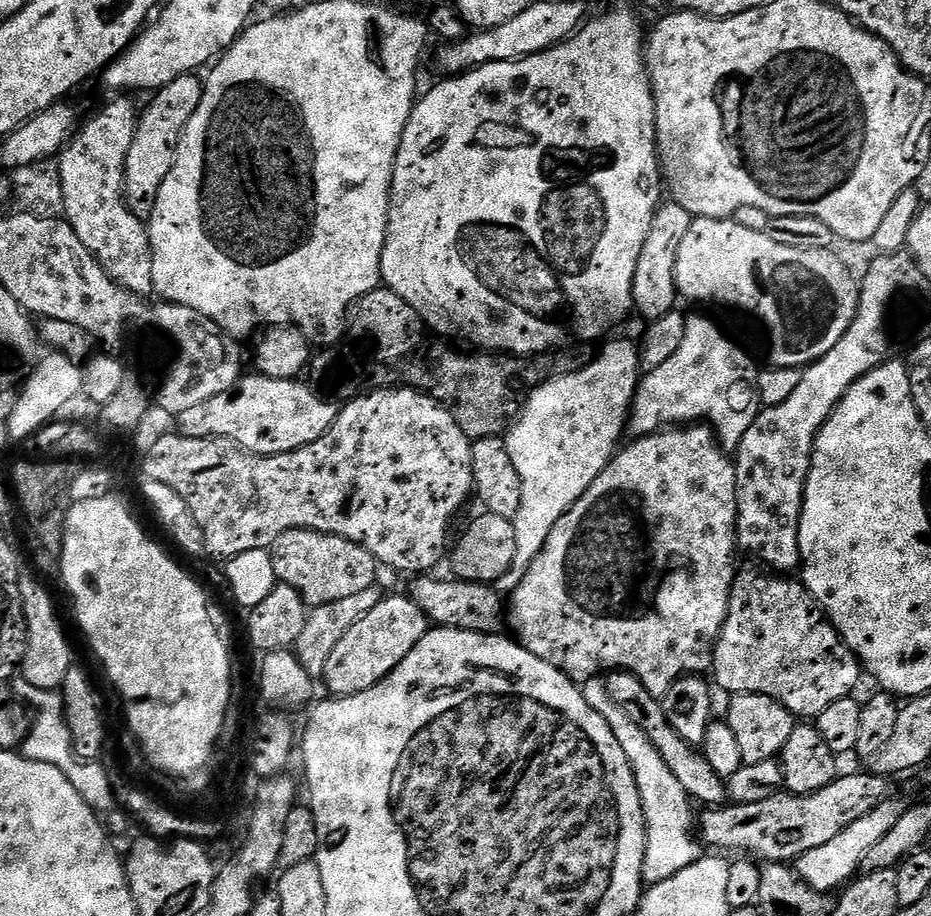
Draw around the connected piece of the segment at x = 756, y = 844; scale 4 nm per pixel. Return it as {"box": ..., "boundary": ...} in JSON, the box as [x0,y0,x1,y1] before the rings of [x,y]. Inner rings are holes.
{"box":[696,770,889,862],"boundary":[[[864,770],[852,772],[849,776],[837,775],[836,780],[830,782],[830,786],[822,786],[822,790],[814,794],[794,796],[780,793],[761,802],[712,806],[703,809],[701,816],[699,813],[696,822],[698,836],[707,847],[714,846],[716,848],[713,849],[716,850],[746,850],[762,856],[762,860],[766,862],[794,862],[799,856],[806,854],[806,850],[814,850],[814,846],[831,842],[837,834],[846,830],[846,826],[850,826],[850,822],[858,822],[862,814],[870,814],[870,810],[877,808],[883,800],[889,799],[888,784],[889,777],[875,776],[872,771]]]}

